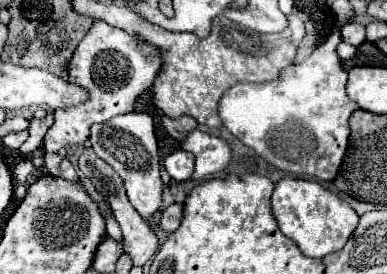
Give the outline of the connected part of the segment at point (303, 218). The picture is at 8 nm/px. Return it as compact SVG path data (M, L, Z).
M282 178L272 194L272 212L280 230L292 238L308 258L324 258L326 254L338 252L358 226L358 214L336 194L312 180Z

